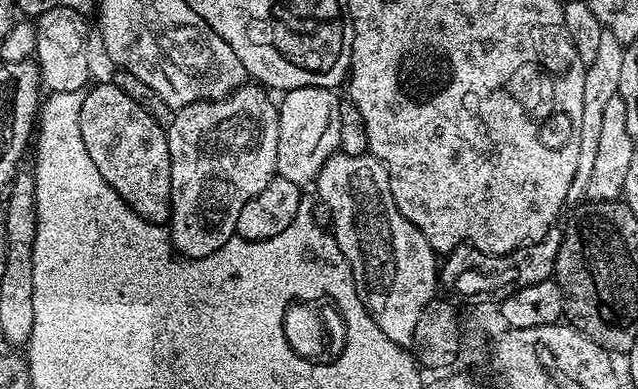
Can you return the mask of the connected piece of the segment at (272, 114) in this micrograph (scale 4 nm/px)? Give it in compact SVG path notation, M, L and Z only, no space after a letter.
M243 84L225 96L181 107L167 129L172 160L168 233L181 257L208 256L235 237L240 208L276 176L278 106L269 96L261 85Z

